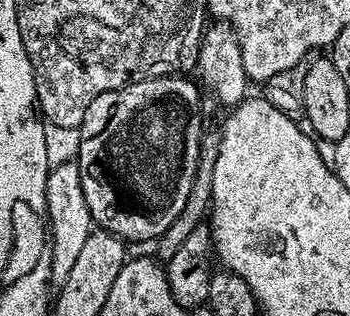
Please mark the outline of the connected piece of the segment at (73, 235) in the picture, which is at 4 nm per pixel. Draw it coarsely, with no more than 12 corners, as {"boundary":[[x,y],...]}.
{"boundary":[[78,161],[50,167],[51,282],[65,284],[93,223]]}

